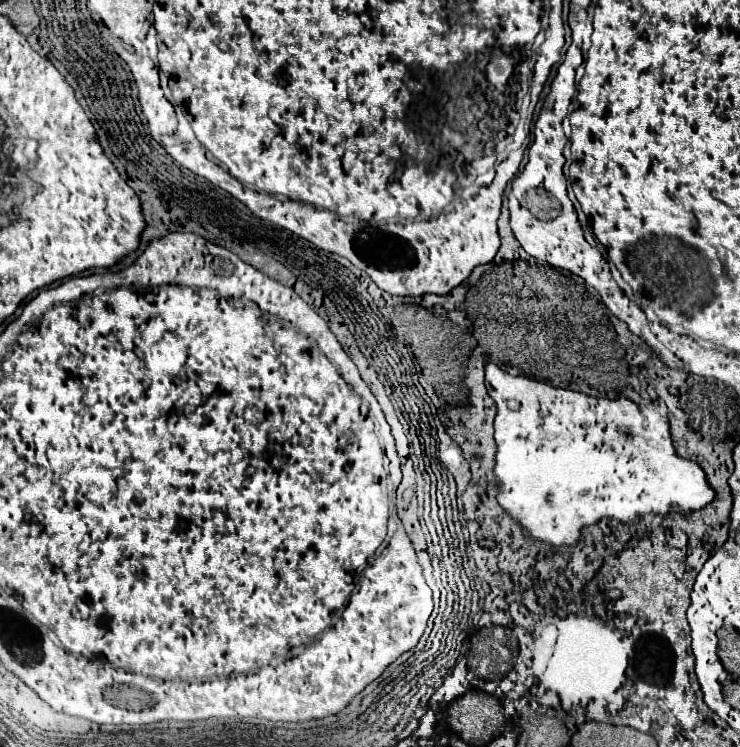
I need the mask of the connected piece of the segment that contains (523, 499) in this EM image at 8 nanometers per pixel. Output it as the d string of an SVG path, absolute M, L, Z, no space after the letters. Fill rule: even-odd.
M485 364L485 384L495 400L495 468L497 502L523 528L523 536L551 546L577 544L585 526L601 518L615 518L623 524L637 524L645 514L689 516L715 498L703 468L675 452L669 420L647 406L637 406L629 398L591 398L573 390L555 388L527 376L511 376L497 364Z

